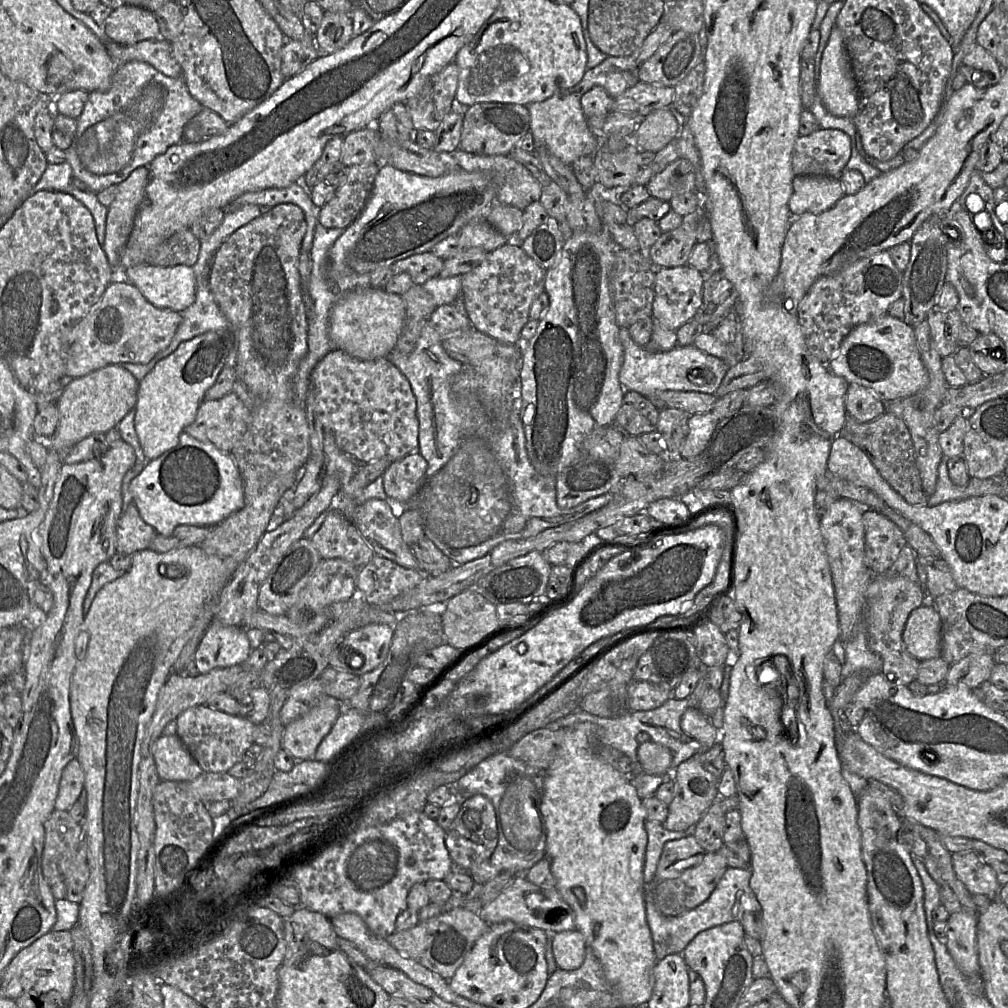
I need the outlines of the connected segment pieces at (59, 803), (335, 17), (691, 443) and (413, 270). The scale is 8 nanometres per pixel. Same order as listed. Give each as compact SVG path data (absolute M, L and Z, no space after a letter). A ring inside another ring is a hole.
M72 759L63 769L55 799L55 809L69 811L84 789L84 780L84 771L79 760Z
M325 11L314 37L321 53L331 54L344 48L354 37L350 14Z
M712 412L691 414L688 434L679 457L690 459L698 456L707 446L720 419Z
M432 252L412 255L391 265L394 275L408 274L415 284L423 284L437 277L444 265L444 259Z

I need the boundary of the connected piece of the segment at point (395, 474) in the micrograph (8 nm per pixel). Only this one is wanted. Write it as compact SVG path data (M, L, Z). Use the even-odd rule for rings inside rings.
M411 453L394 461L383 474L386 495L405 504L422 487L425 481L427 461L419 453Z

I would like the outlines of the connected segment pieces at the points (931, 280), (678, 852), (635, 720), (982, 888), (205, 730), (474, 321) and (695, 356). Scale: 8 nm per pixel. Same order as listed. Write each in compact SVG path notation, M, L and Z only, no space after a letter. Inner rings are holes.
M934 214L926 219L912 236L911 256L903 272L902 298L905 303L904 321L915 327L935 309L941 294L948 267L948 250L960 238L955 222L944 214Z
M694 834L665 843L656 870L656 881L678 877L681 872L698 864L705 851Z
M671 696L661 706L645 711L629 712L621 717L605 718L590 714L582 709L550 722L546 728L556 731L564 727L570 727L580 722L591 722L597 725L597 738L604 744L624 753L631 762L637 762L637 749L639 743L636 736L640 732L646 732L650 740L669 748L672 752L671 772L673 772L681 763L686 762L697 754L701 754L702 745L697 740L688 736L681 728L681 719L686 710L691 707L691 699L685 698L678 700Z
M961 851L951 855L953 870L957 878L972 895L998 895L999 884L992 867L975 852Z
M198 705L183 711L177 718L177 736L188 748L194 759L204 772L227 772L236 763L240 762L246 751L255 743L253 732L256 724L240 715L230 715L216 710L209 705Z
M514 240L488 252L486 258L472 271L462 275L461 298L471 328L503 343L515 344L521 331L530 320L529 311L533 301L545 291L546 269L535 262Z
M620 328L619 338L624 349L619 382L625 391L635 391L645 397L668 390L715 394L718 389L711 388L713 384L709 384L708 374L705 373L703 379L702 373L705 371L710 373L707 369L724 368L724 370L728 370L729 368L723 360L711 356L693 345L677 345L670 351L650 353L646 351L645 347L637 345L631 339L629 328Z

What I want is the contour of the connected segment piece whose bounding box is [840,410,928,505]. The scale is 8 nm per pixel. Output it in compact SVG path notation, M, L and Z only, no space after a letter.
M888 410L869 422L859 422L848 417L840 434L858 446L869 457L883 479L911 505L926 505L928 496L922 488L922 481L916 463L914 443L905 422Z

